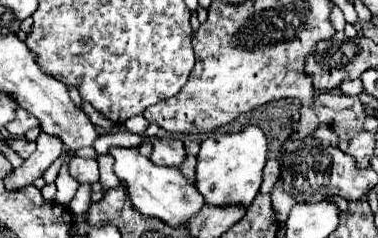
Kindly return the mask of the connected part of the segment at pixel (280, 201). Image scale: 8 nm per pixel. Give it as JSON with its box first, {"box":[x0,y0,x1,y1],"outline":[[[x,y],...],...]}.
{"box":[271,178,295,222],"outline":[[[279,178],[279,182],[275,184],[271,196],[273,196],[273,208],[275,208],[275,212],[277,212],[277,220],[279,220],[279,222],[285,222],[287,216],[289,216],[289,212],[291,212],[291,206],[295,204],[295,200],[283,190],[283,180],[281,180],[281,178]]]}

